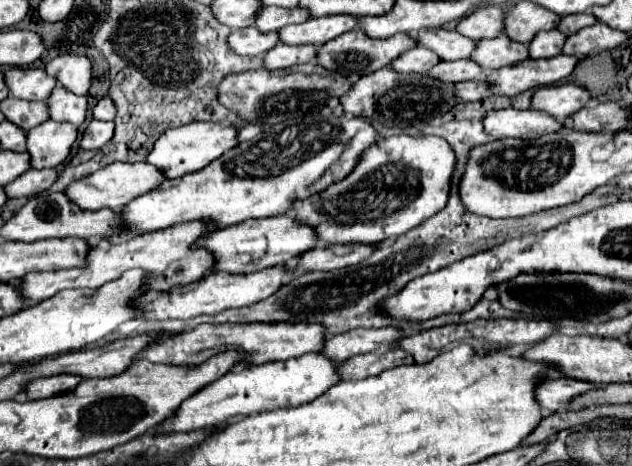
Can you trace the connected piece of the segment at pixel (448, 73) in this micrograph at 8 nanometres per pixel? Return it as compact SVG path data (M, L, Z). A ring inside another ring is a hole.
M459 59L459 61L443 61L431 69L429 75L435 75L437 79L443 79L443 83L461 83L461 81L475 81L483 77L483 69L471 61L471 59Z

